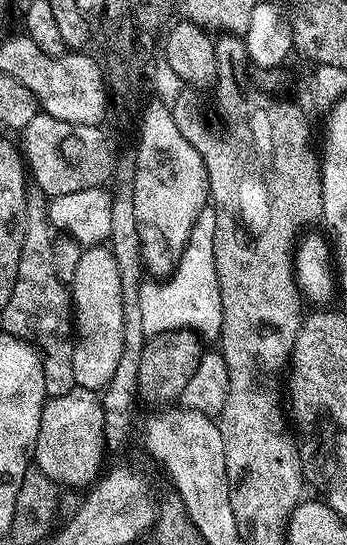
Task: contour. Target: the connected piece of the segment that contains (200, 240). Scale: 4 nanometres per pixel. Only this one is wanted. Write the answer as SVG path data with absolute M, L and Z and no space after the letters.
M213 206L200 209L196 225L190 234L188 245L180 257L177 267L169 277L161 281L143 282L140 289L141 318L148 329L197 329L196 327L221 328L222 306L220 305L220 285L216 277L216 257L212 253L212 241L216 233L216 213Z

